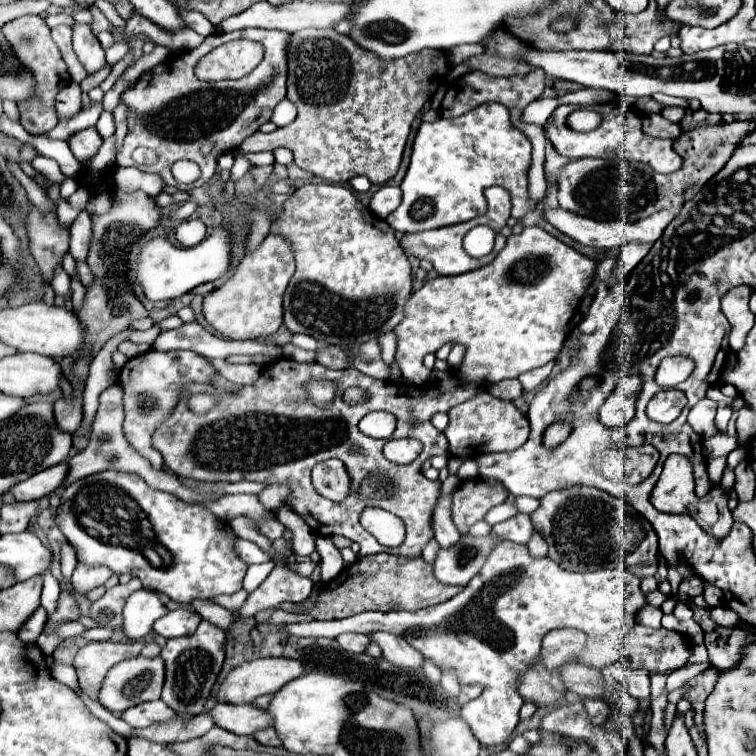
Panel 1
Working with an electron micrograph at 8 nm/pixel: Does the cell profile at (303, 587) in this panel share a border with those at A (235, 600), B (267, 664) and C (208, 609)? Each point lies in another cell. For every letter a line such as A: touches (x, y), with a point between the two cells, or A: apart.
A: touches (242, 603)
B: apart
C: touches (234, 615)

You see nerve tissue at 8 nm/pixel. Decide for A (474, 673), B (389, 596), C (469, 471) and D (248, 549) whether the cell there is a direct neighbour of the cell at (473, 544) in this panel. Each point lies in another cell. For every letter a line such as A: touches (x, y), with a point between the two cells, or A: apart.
A: touches (482, 565)
B: touches (443, 582)
C: apart
D: apart

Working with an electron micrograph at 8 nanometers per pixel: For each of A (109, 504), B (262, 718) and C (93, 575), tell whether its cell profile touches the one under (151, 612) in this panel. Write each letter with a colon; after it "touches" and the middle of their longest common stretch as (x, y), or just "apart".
A: touches (153, 591)
B: apart
C: apart

